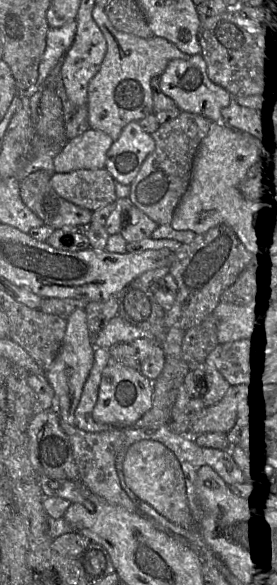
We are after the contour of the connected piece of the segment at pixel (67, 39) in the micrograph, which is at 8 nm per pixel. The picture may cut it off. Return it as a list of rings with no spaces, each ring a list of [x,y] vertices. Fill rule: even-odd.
[[[70,21],[59,28],[50,27],[47,32],[45,51],[38,67],[38,80],[35,88],[42,88],[54,67],[64,58],[74,42],[76,29],[76,21]]]

